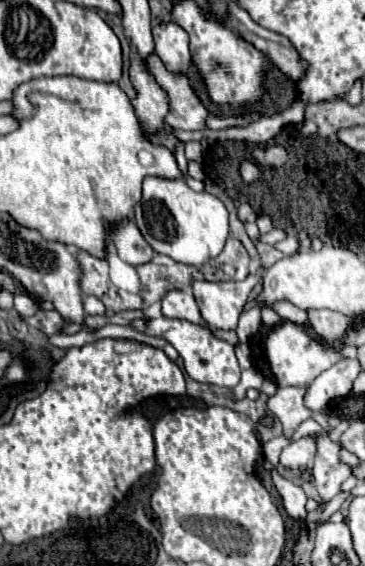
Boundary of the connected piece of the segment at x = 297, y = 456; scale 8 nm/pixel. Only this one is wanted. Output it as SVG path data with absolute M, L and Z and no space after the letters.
M308 435L308 437L302 437L298 441L292 441L280 453L280 465L288 467L288 469L298 469L302 473L302 481L310 481L308 465L314 461L314 455L316 455L314 437L316 435Z

